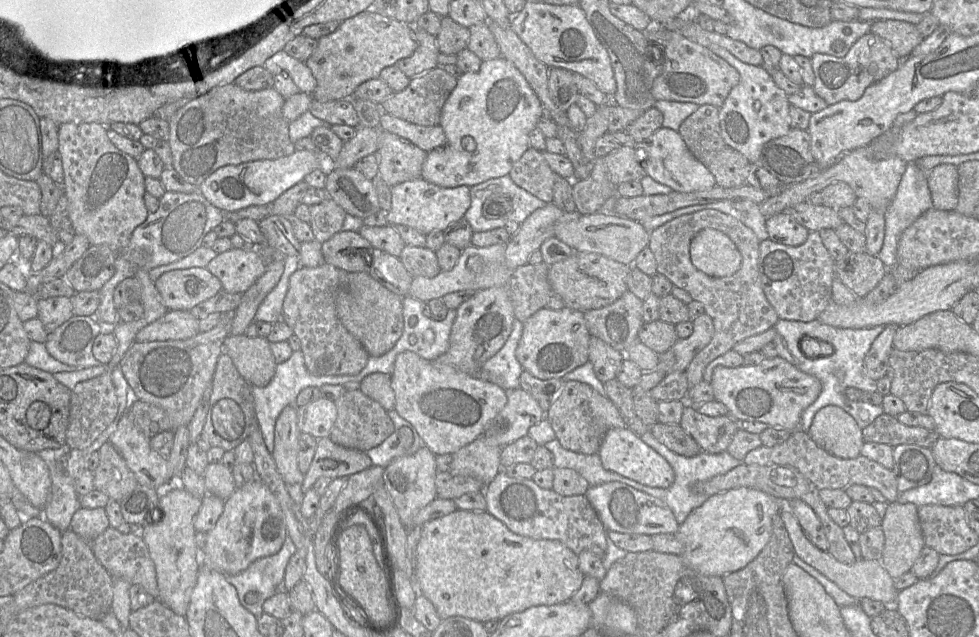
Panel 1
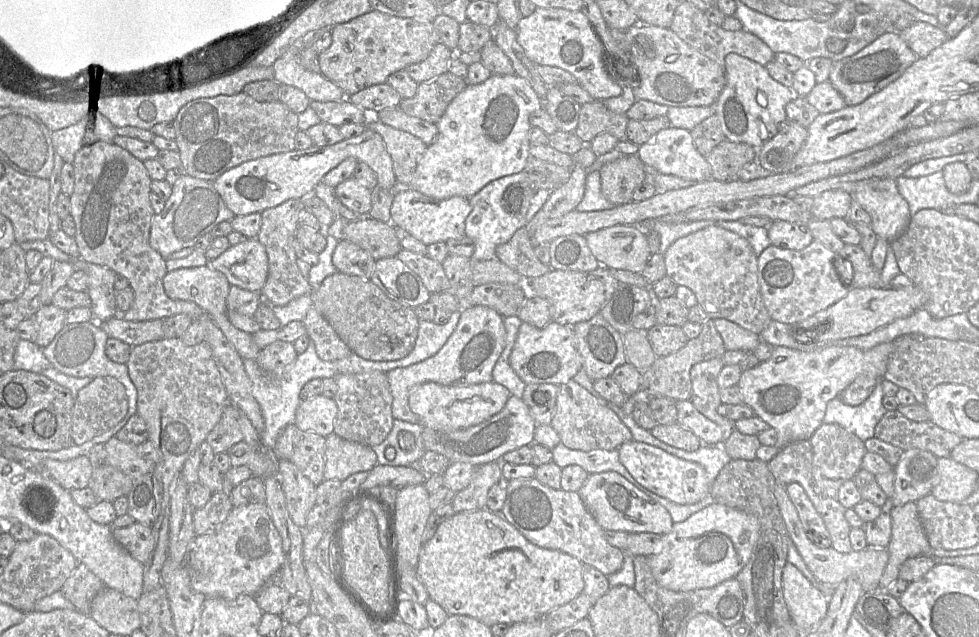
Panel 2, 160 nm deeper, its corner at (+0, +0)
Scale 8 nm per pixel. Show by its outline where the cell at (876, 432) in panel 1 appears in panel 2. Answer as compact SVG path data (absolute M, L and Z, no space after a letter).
M887 411L875 427L874 437L901 448L921 449L938 458L950 458L951 451L963 440L932 421L916 422L900 414Z

